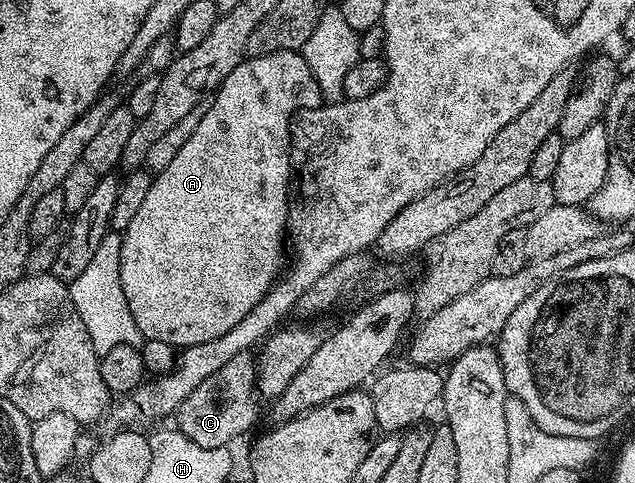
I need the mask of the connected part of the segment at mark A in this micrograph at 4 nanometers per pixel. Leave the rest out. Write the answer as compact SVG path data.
M300 51L276 52L262 56L250 56L242 60L225 81L212 93L207 114L199 121L199 126L187 138L187 143L175 154L174 160L167 165L167 170L156 173L151 182L151 190L147 190L147 198L139 205L135 218L131 218L131 226L121 233L121 253L119 254L119 282L123 286L123 294L127 298L127 306L131 310L131 318L135 318L135 326L139 326L145 340L167 342L175 350L199 346L203 342L211 342L211 338L219 338L227 334L242 318L247 318L255 306L259 306L267 290L276 284L283 272L281 255L285 252L285 144L289 141L289 132L285 129L285 116L289 116L289 108L297 108L297 104L322 103L321 91L311 74L311 66L301 57Z

